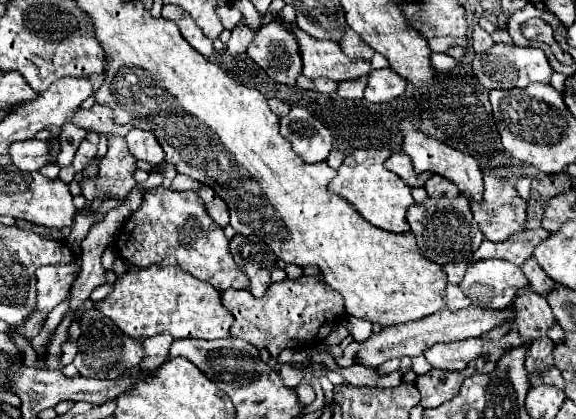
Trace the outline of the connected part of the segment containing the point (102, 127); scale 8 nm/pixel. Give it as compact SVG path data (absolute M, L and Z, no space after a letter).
M95 104L93 108L77 108L73 112L73 116L69 116L71 124L83 128L85 132L95 132L95 134L103 134L103 136L109 136L109 134L115 134L115 136L125 136L133 126L119 126L113 122L111 118L111 110L105 108L105 106L99 106Z

